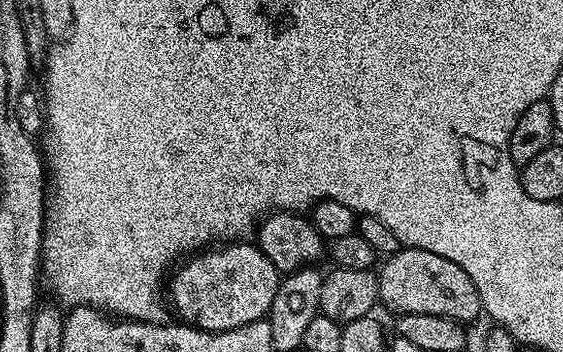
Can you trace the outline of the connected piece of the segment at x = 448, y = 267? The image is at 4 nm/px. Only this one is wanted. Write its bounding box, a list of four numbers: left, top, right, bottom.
[377,247,482,325]

